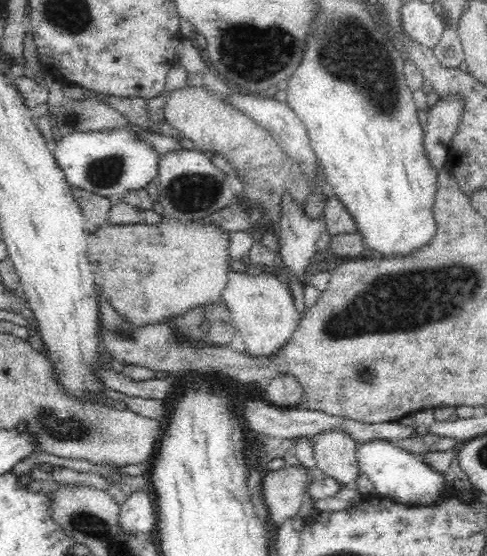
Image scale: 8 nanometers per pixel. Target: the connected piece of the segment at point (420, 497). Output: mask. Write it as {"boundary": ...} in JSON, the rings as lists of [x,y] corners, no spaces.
{"boundary":[[[381,439],[359,442],[355,453],[360,471],[373,482],[379,496],[395,503],[417,506],[438,503],[441,493],[445,493],[447,485],[443,476],[429,468],[416,455],[401,449],[396,442]]]}

